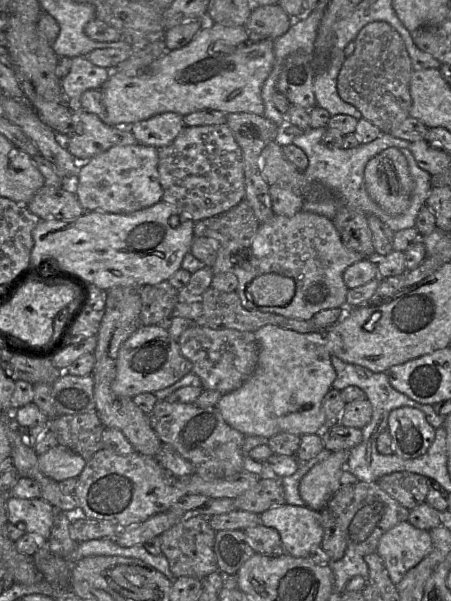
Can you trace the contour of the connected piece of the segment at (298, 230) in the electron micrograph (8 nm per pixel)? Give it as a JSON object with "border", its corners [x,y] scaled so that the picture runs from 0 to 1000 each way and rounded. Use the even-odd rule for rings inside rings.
{"border":[[[665,351],[636,361],[605,356],[576,373],[557,404],[550,428],[528,438],[514,453],[525,459],[534,507],[554,517],[605,521],[641,531],[690,532],[707,517],[765,512],[772,478],[761,468],[761,454],[776,441],[809,428],[769,413],[738,373],[721,359]],[[612,454],[652,464],[656,483],[650,498],[627,511],[570,509],[548,498],[548,478],[568,461]]]}

